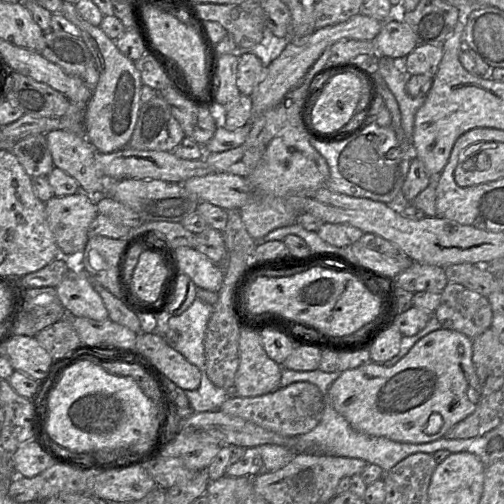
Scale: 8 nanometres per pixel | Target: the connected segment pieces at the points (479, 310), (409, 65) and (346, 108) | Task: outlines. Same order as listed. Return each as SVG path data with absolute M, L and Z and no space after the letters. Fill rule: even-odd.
M448 282L433 315L442 328L474 339L491 328L494 313L487 297L461 284Z
M443 44L417 45L402 61L402 68L407 76L435 76L443 54Z
M353 73L332 76L316 93L311 108L311 124L317 131L339 129L350 119L362 92L362 82Z

